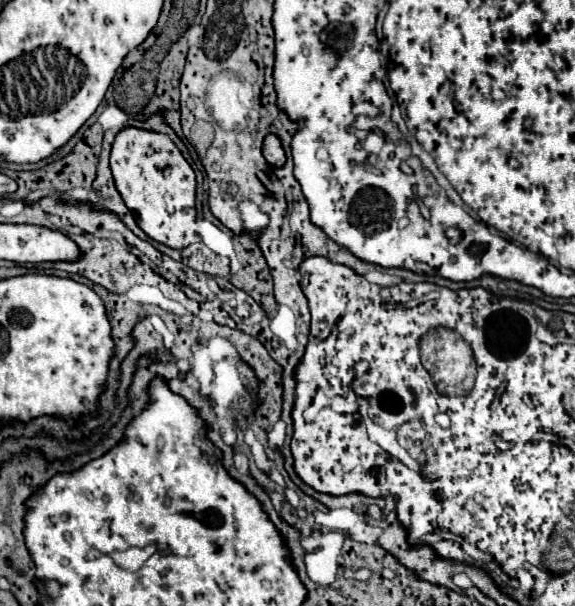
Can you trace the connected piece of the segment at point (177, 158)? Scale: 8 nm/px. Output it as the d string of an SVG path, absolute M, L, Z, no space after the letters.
M125 128L117 134L111 150L115 186L129 210L135 212L139 228L169 248L185 248L195 238L195 172L177 146L163 134Z

